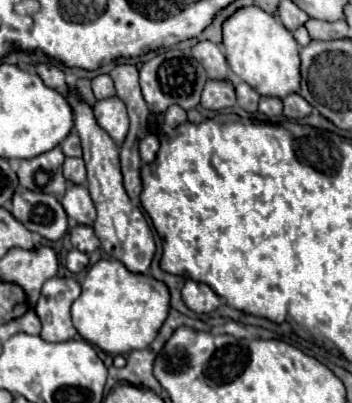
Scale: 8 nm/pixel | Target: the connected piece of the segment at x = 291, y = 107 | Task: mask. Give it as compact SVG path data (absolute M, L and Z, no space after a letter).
M298 93L288 95L288 99L284 99L284 117L288 119L304 119L306 115L310 115L310 111L312 111L312 105Z

